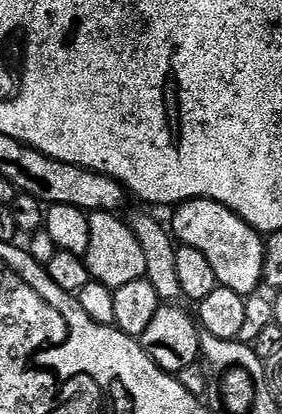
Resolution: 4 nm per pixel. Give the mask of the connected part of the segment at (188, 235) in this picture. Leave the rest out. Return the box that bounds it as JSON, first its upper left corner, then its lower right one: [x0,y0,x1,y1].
[169,199,265,297]

